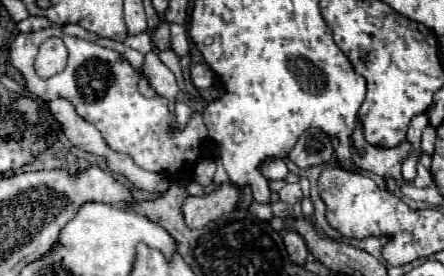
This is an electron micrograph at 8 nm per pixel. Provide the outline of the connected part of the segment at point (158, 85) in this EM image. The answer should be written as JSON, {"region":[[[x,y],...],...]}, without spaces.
{"region":[[[148,53],[146,55],[146,65],[144,65],[144,71],[142,71],[148,79],[150,79],[150,85],[156,89],[158,95],[166,97],[169,104],[170,112],[174,112],[174,99],[176,95],[180,93],[180,87],[178,87],[178,81],[174,77],[174,73],[158,59],[156,53]]]}

